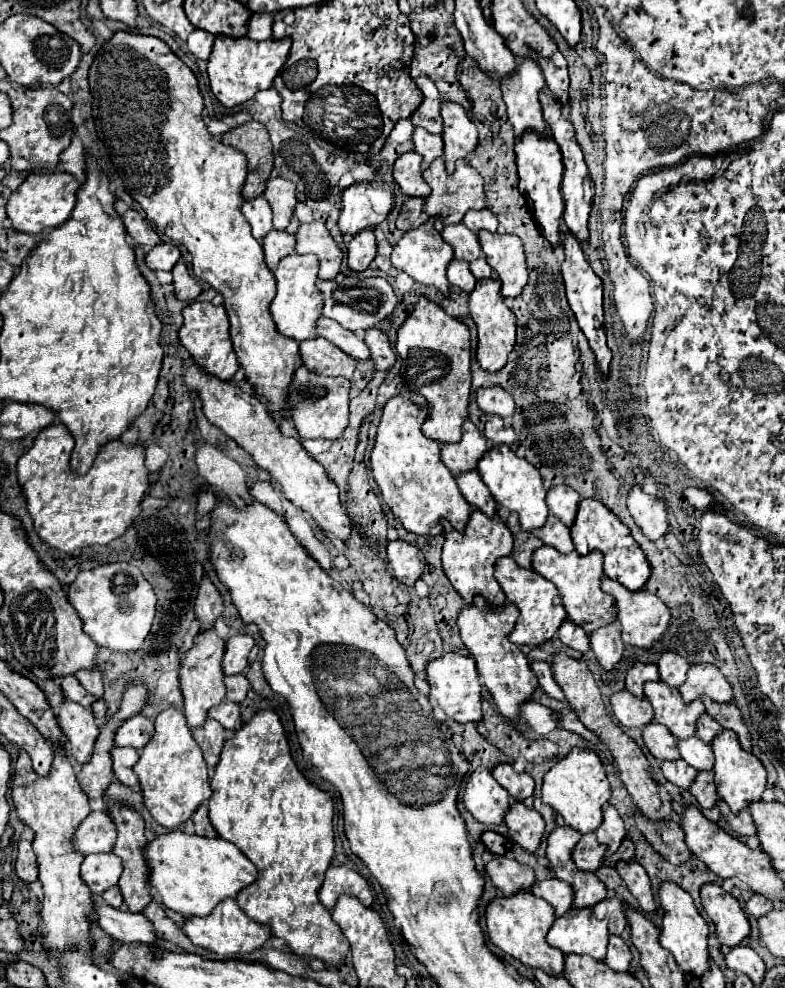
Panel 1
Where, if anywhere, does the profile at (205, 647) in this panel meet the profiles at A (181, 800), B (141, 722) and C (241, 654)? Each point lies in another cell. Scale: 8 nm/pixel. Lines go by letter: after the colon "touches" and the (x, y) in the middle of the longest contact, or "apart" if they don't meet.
A: touches (185, 718)
B: apart
C: touches (222, 660)

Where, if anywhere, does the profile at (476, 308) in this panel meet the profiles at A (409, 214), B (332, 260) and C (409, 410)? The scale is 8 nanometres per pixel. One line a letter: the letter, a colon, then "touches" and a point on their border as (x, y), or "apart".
A: apart
B: apart
C: apart

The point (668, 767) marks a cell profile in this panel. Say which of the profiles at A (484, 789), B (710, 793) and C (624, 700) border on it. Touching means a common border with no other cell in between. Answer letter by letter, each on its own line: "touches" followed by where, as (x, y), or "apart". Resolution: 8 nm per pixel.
A: apart
B: touches (693, 780)
C: apart

